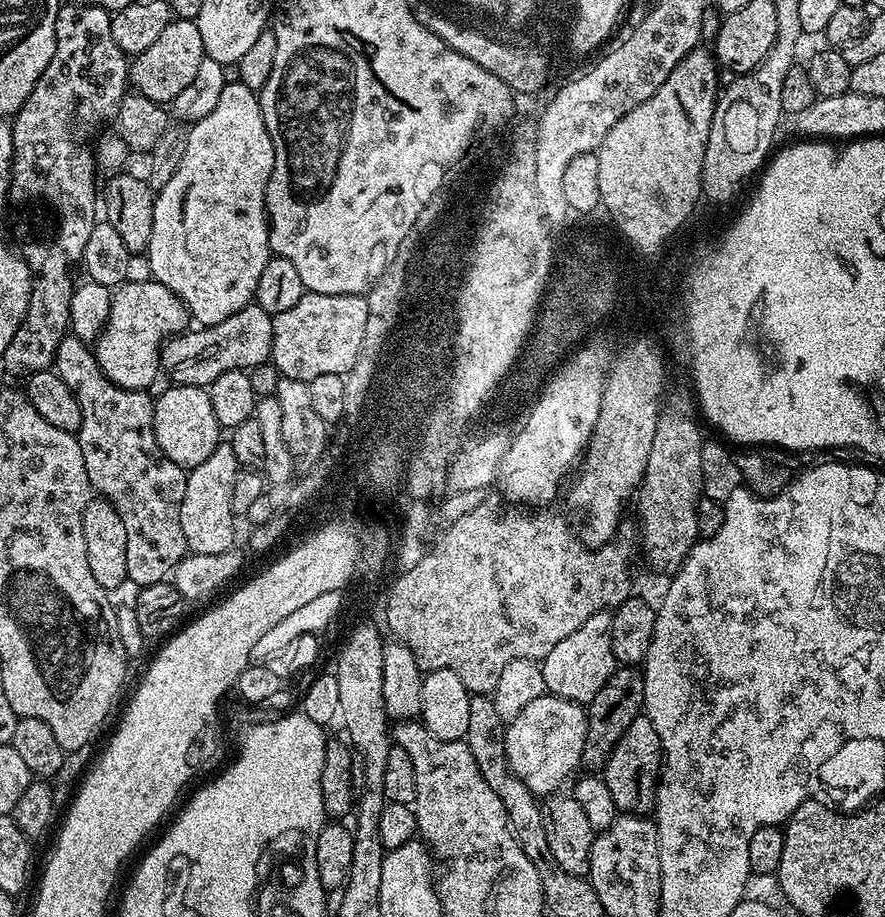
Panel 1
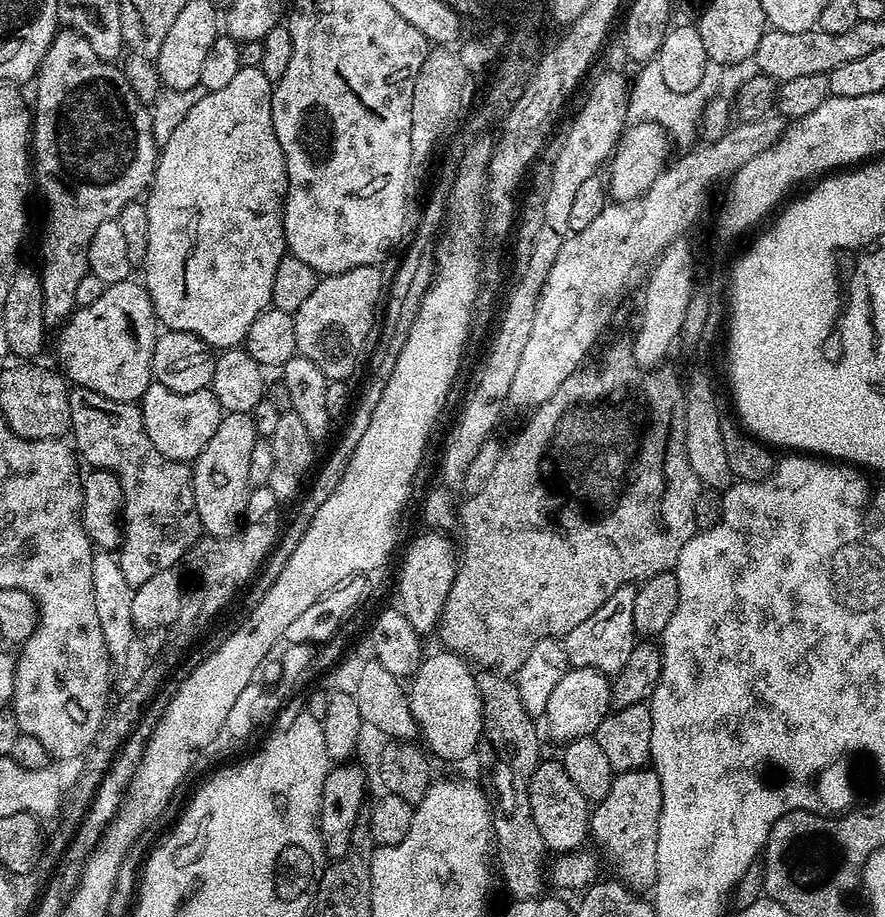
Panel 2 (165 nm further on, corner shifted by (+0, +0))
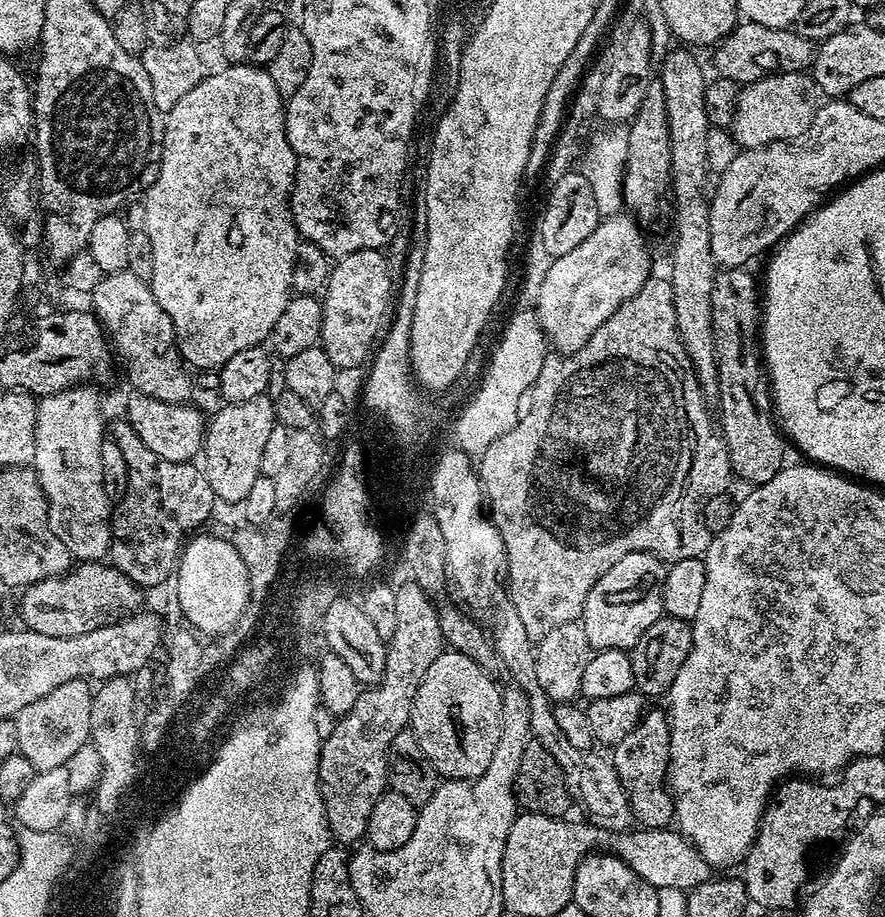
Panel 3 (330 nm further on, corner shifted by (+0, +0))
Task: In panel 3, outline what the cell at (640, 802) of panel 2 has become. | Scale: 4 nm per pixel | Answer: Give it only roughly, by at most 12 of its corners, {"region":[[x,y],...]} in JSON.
{"region":[[649,707],[611,749],[637,825],[673,823],[670,726]]}

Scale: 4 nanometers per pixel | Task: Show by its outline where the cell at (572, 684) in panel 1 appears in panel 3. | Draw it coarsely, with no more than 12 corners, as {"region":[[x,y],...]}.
{"region":[[626,554],[586,594],[593,650],[631,650],[665,615],[665,561]]}

